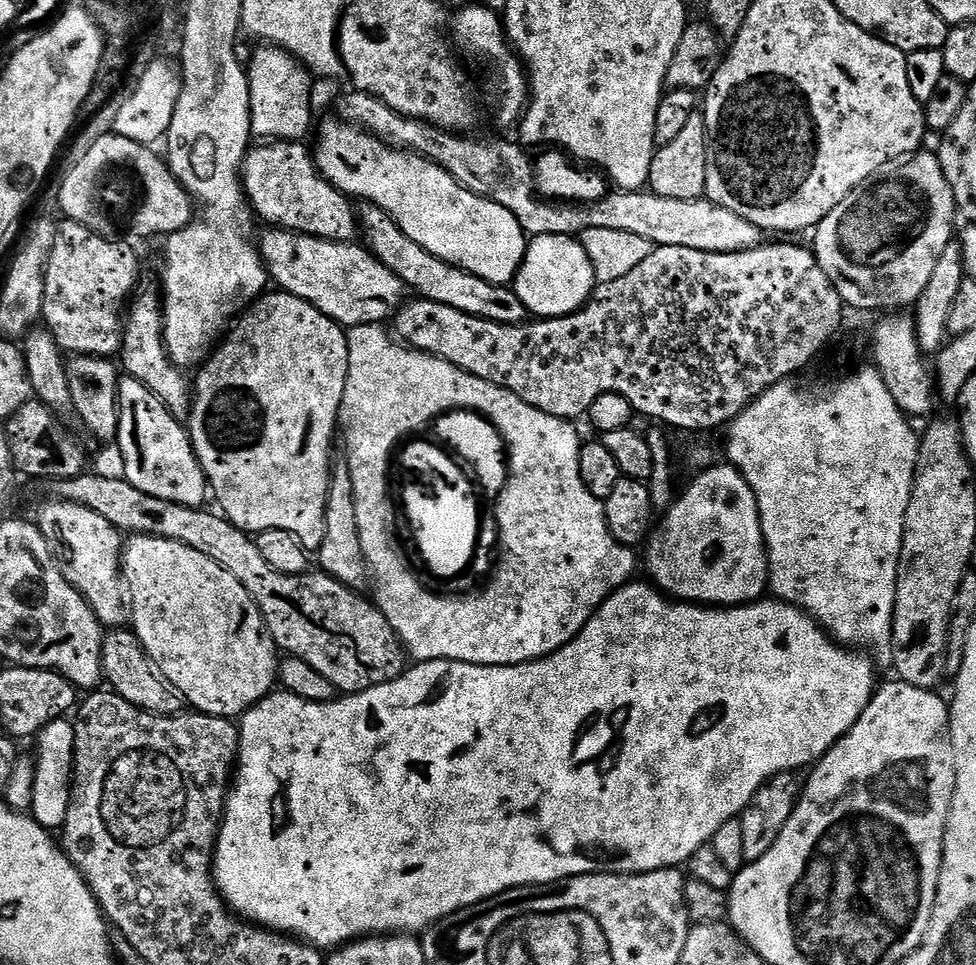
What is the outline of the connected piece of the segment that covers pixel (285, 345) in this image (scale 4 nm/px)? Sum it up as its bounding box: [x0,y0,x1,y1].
[186,291,348,554]

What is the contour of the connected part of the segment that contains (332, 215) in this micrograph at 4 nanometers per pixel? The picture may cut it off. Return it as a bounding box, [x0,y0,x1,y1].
[242,142,358,241]

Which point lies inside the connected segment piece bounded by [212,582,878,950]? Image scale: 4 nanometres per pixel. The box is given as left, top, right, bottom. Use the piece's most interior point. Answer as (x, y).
(382, 812)

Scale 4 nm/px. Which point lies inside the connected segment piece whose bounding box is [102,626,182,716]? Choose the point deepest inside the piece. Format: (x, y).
(130, 673)

